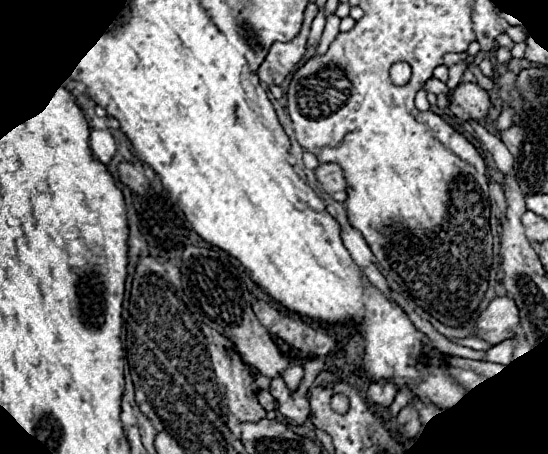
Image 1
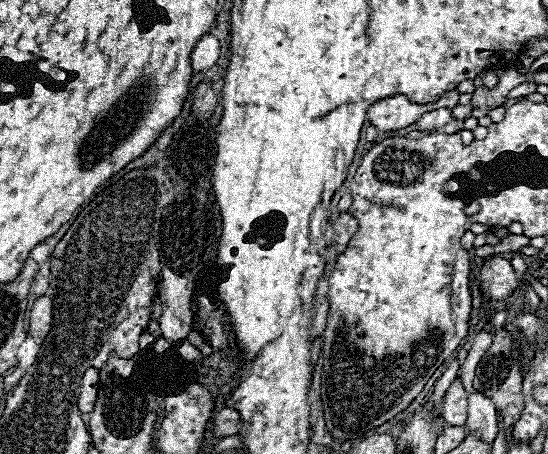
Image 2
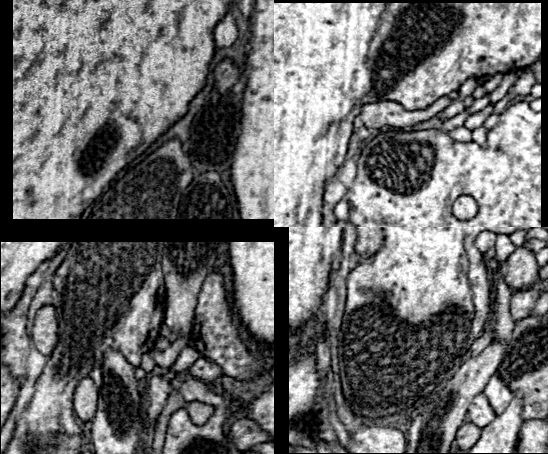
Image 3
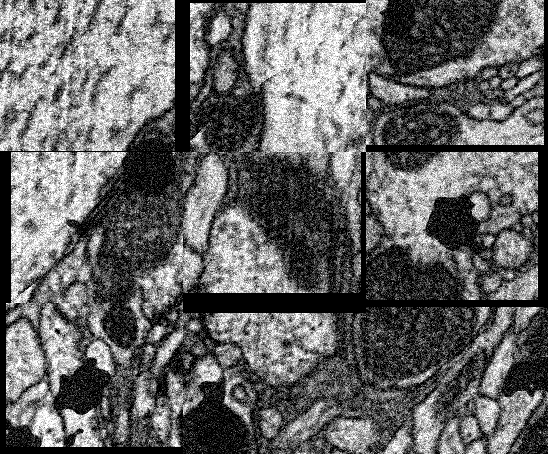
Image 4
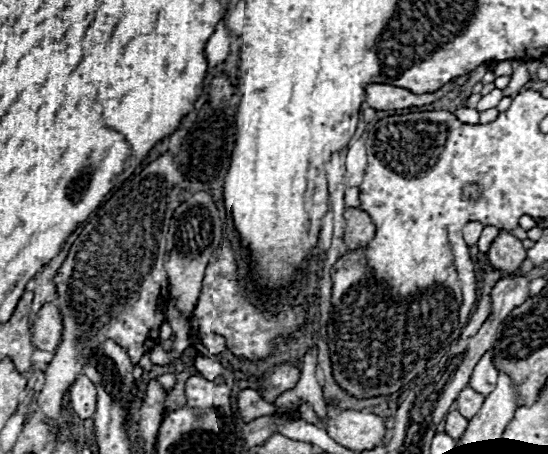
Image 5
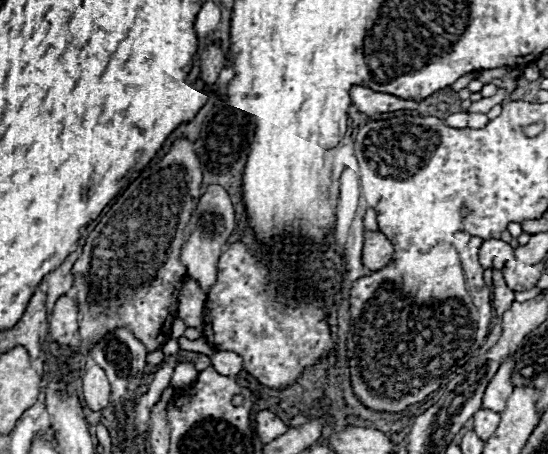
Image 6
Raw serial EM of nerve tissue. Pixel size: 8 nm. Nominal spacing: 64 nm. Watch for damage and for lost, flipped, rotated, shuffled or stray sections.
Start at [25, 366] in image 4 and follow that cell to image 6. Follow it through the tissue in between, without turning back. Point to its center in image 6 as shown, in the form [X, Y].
[16, 387]

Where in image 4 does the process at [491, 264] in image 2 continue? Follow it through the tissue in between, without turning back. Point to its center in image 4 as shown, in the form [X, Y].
[512, 250]

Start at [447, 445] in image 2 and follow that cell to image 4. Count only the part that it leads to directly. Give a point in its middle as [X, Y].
[470, 432]

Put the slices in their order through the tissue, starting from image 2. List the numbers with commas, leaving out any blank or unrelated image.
2, 1, 3, 5, 6, 4

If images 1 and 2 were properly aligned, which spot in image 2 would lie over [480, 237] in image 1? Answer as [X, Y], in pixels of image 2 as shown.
[414, 379]

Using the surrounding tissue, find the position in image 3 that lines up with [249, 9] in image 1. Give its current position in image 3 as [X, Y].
[402, 57]

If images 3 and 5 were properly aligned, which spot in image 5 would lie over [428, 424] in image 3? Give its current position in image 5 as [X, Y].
[413, 413]

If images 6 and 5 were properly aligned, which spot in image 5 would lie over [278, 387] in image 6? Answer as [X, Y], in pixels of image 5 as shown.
[265, 367]

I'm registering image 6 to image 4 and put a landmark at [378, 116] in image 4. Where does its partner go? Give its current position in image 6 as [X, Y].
[359, 125]

